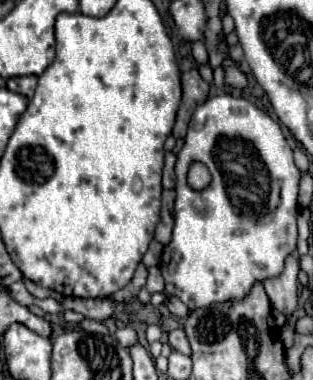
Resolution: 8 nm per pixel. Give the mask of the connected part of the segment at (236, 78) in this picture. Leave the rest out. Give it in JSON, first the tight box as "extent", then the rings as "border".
{"extent":[223,58,247,88],"border":[[[225,58],[223,66],[225,66],[225,72],[227,72],[227,84],[237,86],[237,88],[243,88],[243,86],[247,84],[245,74],[243,74],[241,70],[237,70],[237,68],[231,64],[231,60],[229,60],[229,58]]]}

